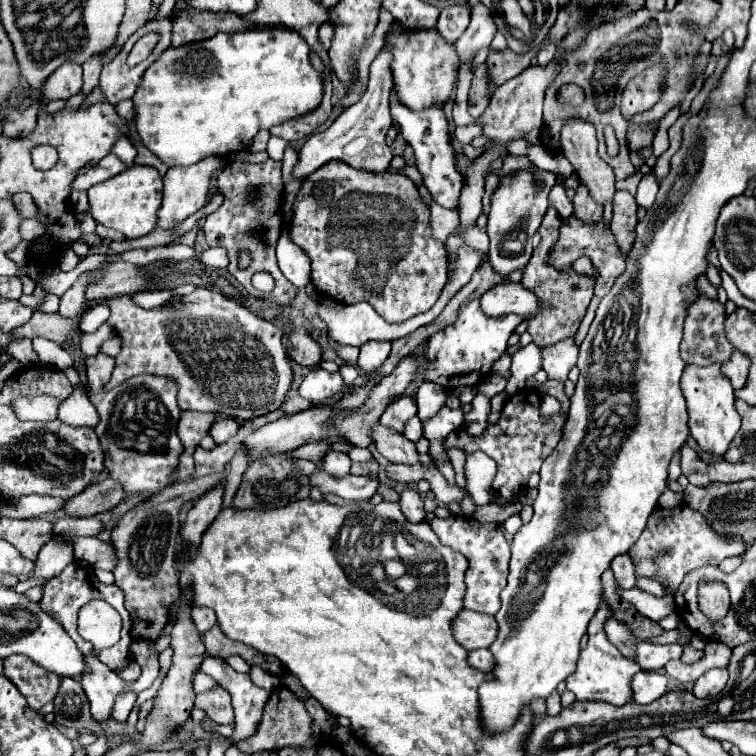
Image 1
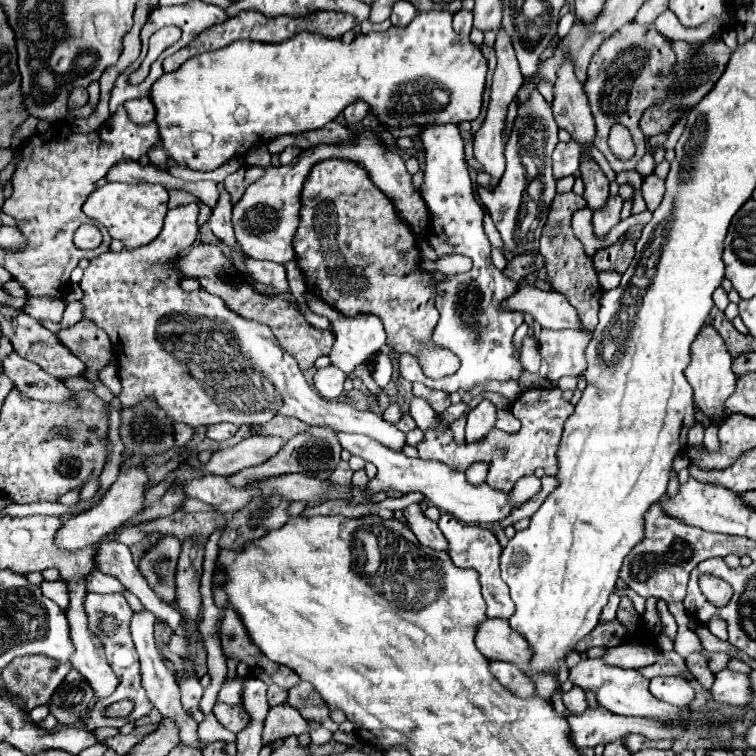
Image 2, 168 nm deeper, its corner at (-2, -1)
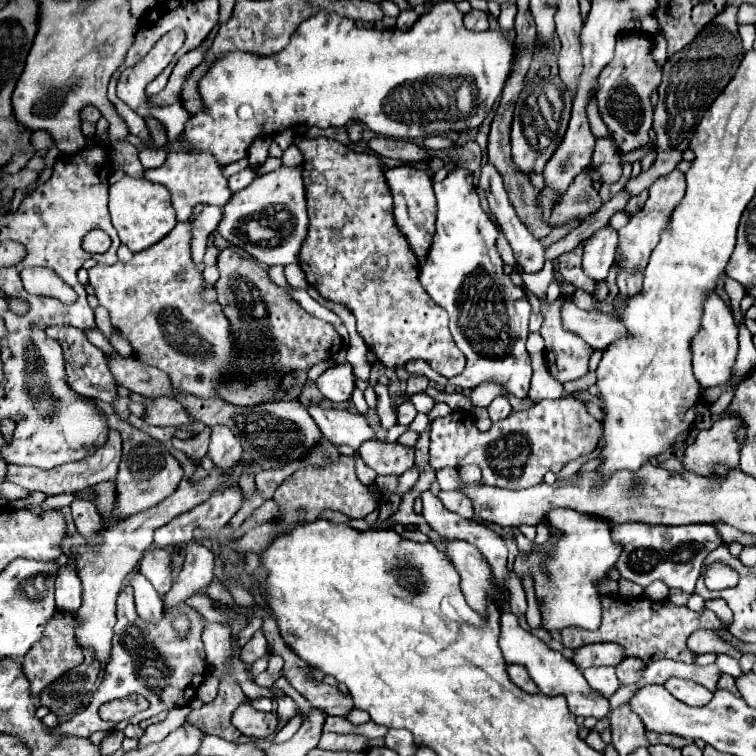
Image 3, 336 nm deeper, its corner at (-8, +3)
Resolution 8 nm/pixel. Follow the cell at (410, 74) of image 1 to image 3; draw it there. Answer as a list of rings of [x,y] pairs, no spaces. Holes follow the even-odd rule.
[[[452,2],[434,4],[430,12],[424,12],[408,32],[398,28],[356,28],[354,20],[350,18],[338,16],[334,12],[320,12],[304,20],[292,34],[290,44],[278,54],[252,56],[250,52],[228,52],[228,56],[220,56],[220,60],[216,60],[198,82],[204,110],[188,118],[182,134],[192,150],[208,152],[218,164],[226,166],[246,158],[252,140],[258,136],[274,136],[276,132],[300,124],[330,128],[344,126],[348,120],[360,120],[376,134],[404,140],[434,136],[448,130],[472,130],[484,122],[492,110],[492,104],[498,100],[510,74],[512,58],[514,44],[510,44],[502,32],[474,32],[464,28],[462,12],[458,12],[456,4]],[[458,76],[460,82],[464,80],[464,92],[470,92],[472,114],[466,114],[470,110],[452,112],[448,106],[448,96],[440,88],[442,80],[454,80]]]

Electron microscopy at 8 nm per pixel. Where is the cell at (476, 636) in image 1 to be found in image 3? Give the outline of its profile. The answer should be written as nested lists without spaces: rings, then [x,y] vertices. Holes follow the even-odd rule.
[[[504,612],[502,618],[500,618],[500,648],[502,648],[502,654],[504,654],[508,664],[520,664],[520,666],[526,668],[526,672],[536,682],[536,686],[542,694],[548,694],[548,696],[564,694],[564,698],[568,702],[568,708],[574,716],[594,716],[596,720],[606,718],[608,700],[602,698],[598,692],[594,692],[588,686],[580,668],[576,668],[576,664],[572,664],[572,660],[564,658],[562,652],[552,650],[538,636],[524,630],[518,624],[518,618],[512,612]]]

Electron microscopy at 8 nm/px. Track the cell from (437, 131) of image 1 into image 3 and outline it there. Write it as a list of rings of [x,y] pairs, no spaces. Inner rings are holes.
[[[454,168],[452,172],[448,172],[448,176],[446,176],[440,184],[434,184],[434,194],[436,194],[436,202],[438,202],[438,214],[436,214],[436,234],[434,234],[432,248],[430,248],[430,252],[428,252],[428,256],[426,256],[426,264],[420,268],[420,282],[422,282],[424,290],[428,292],[428,296],[430,296],[430,298],[432,298],[438,306],[442,306],[442,308],[448,312],[448,316],[450,316],[450,334],[452,334],[452,338],[454,338],[456,346],[462,350],[462,354],[466,356],[466,360],[468,360],[468,362],[466,362],[464,372],[462,372],[462,374],[458,374],[458,376],[454,376],[454,378],[442,378],[440,374],[432,370],[429,364],[420,359],[410,360],[404,368],[406,368],[410,374],[420,374],[420,376],[425,376],[430,381],[434,382],[434,384],[438,384],[438,386],[454,384],[454,386],[458,386],[458,388],[474,388],[474,386],[478,386],[478,384],[482,384],[482,382],[486,382],[486,380],[496,380],[496,382],[504,384],[504,386],[506,386],[506,390],[508,390],[510,394],[514,394],[514,396],[518,396],[518,398],[526,398],[528,388],[530,388],[530,378],[532,378],[530,356],[528,356],[528,350],[526,350],[526,338],[528,338],[528,318],[530,318],[530,304],[528,304],[526,292],[524,292],[524,288],[522,288],[522,286],[514,284],[514,282],[510,280],[510,276],[506,276],[506,274],[504,274],[504,262],[502,262],[502,258],[500,258],[500,254],[498,254],[498,250],[496,250],[496,236],[498,236],[498,232],[496,232],[496,226],[490,222],[490,218],[488,218],[488,216],[484,214],[484,210],[480,208],[478,194],[476,194],[476,188],[474,188],[474,184],[472,184],[472,174],[470,174],[470,172],[466,172],[464,168]]]

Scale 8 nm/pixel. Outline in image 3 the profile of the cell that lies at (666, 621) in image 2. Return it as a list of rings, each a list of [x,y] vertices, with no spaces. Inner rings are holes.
[[[700,630],[700,632],[694,632],[690,638],[688,638],[688,648],[694,652],[694,654],[704,654],[704,652],[724,652],[724,654],[730,654],[732,658],[740,658],[740,652],[734,650],[728,642],[724,642],[716,632],[712,630]]]

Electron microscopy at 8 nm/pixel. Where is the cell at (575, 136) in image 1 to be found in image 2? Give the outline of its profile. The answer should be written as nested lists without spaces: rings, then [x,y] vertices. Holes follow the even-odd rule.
[[[564,62],[556,72],[552,110],[558,126],[568,130],[582,144],[582,154],[588,156],[586,144],[594,140],[596,128],[584,86],[578,82],[572,62]]]

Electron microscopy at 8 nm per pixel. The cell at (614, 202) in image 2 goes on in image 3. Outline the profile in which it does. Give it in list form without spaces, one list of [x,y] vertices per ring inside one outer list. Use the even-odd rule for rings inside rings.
[[[726,8],[718,14],[698,36],[682,48],[680,52],[672,54],[664,64],[664,78],[658,88],[658,104],[654,108],[654,132],[656,132],[656,162],[650,166],[648,172],[630,178],[624,186],[624,192],[630,196],[638,196],[642,190],[650,188],[650,184],[672,172],[676,164],[682,160],[682,150],[688,148],[690,138],[696,132],[704,112],[714,102],[714,98],[722,92],[722,88],[732,80],[744,56],[744,48],[738,36],[738,22],[736,22],[736,8]]]

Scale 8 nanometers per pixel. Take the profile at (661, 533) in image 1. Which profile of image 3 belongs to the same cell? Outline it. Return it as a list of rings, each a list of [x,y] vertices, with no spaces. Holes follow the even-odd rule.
[[[624,522],[612,528],[612,540],[622,544],[622,554],[616,568],[622,578],[650,586],[654,580],[664,582],[668,588],[678,588],[688,594],[694,592],[694,580],[698,580],[704,558],[716,550],[724,540],[712,524],[688,524],[688,526],[660,526],[644,522]]]

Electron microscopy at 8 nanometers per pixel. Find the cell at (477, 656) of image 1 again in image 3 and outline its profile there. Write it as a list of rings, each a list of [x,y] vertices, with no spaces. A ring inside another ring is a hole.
[[[508,664],[508,676],[510,676],[510,680],[512,680],[518,688],[522,688],[524,692],[530,692],[530,694],[536,694],[536,692],[538,692],[534,680],[528,676],[528,672],[526,672],[522,666],[518,666],[518,664]]]

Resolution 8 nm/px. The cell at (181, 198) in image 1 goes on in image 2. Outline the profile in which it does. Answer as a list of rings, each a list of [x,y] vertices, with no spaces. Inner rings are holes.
[[[198,204],[168,210],[162,232],[146,248],[106,252],[90,260],[90,266],[84,270],[84,278],[80,282],[84,290],[82,304],[86,306],[84,316],[94,320],[110,336],[122,382],[122,394],[118,396],[122,406],[134,408],[138,402],[154,398],[158,408],[162,408],[172,422],[182,422],[192,428],[218,422],[232,422],[236,426],[266,424],[274,418],[274,414],[282,414],[300,418],[308,426],[326,426],[332,430],[366,434],[392,450],[402,450],[406,444],[404,434],[396,430],[396,426],[384,422],[378,414],[370,410],[360,412],[348,402],[330,402],[318,396],[318,392],[306,382],[296,360],[278,348],[278,340],[274,340],[270,328],[234,316],[234,312],[230,312],[214,294],[204,290],[184,292],[180,288],[184,276],[174,264],[198,236],[196,218]]]

